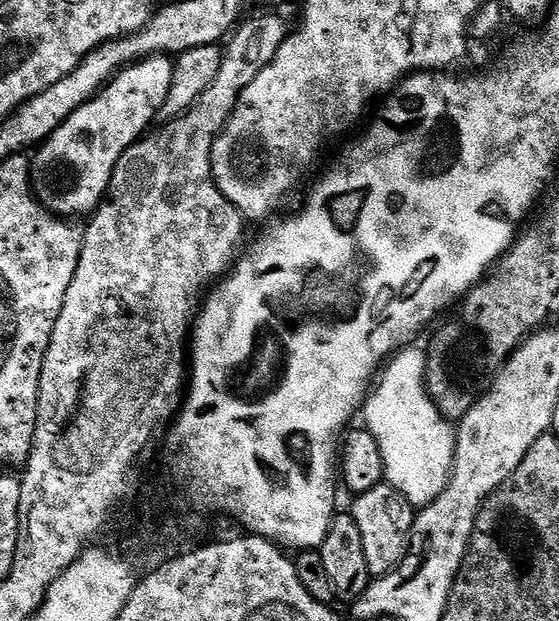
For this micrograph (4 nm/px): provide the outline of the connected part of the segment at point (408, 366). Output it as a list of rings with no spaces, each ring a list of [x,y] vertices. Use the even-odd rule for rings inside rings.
[[[414,346],[403,347],[385,365],[382,385],[371,396],[369,393],[365,401],[364,424],[382,455],[385,483],[392,485],[411,504],[423,506],[433,503],[450,481],[454,469],[455,429],[441,416],[426,392],[427,353],[421,347],[410,347]]]

